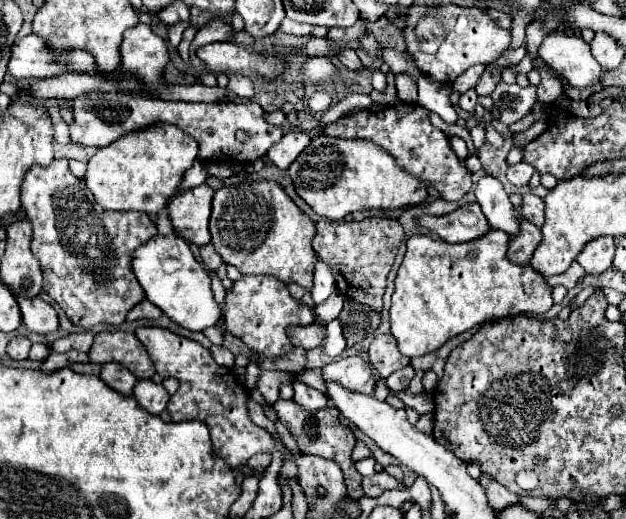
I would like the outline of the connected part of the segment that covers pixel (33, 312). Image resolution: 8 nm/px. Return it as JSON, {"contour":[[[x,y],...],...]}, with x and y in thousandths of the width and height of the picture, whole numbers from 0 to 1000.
{"contour":[[[62,568],[53,572],[53,576],[27,572],[27,584],[30,584],[30,595],[34,595],[37,622],[43,626],[46,638],[72,645],[72,642],[94,634],[88,595],[78,584],[72,584]]]}

